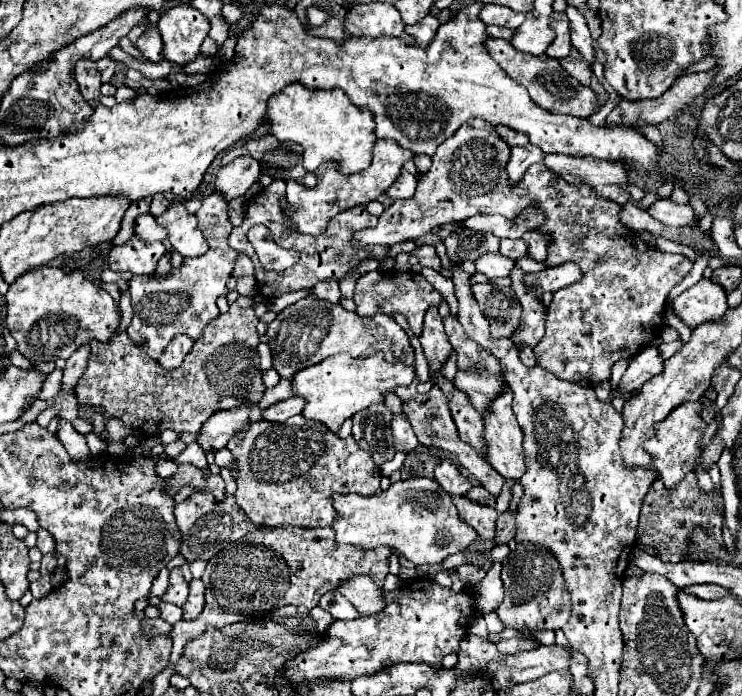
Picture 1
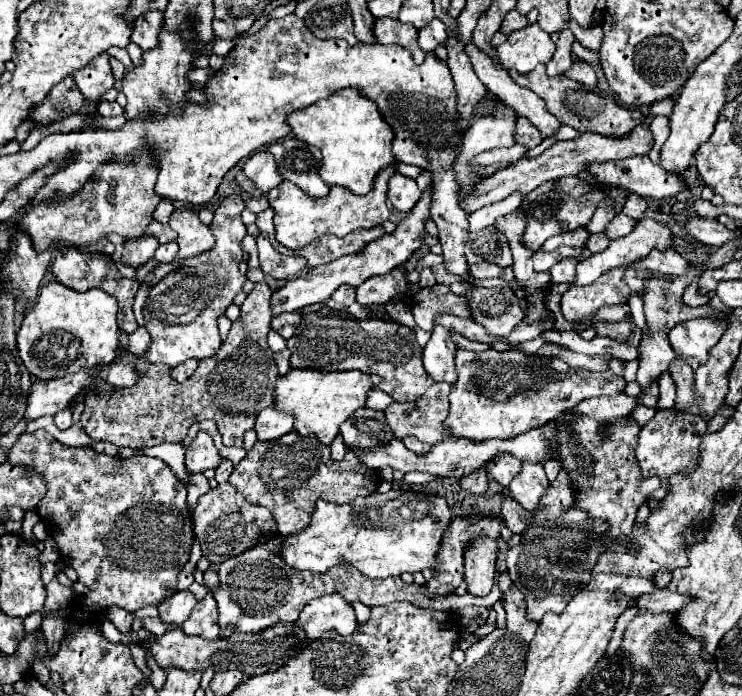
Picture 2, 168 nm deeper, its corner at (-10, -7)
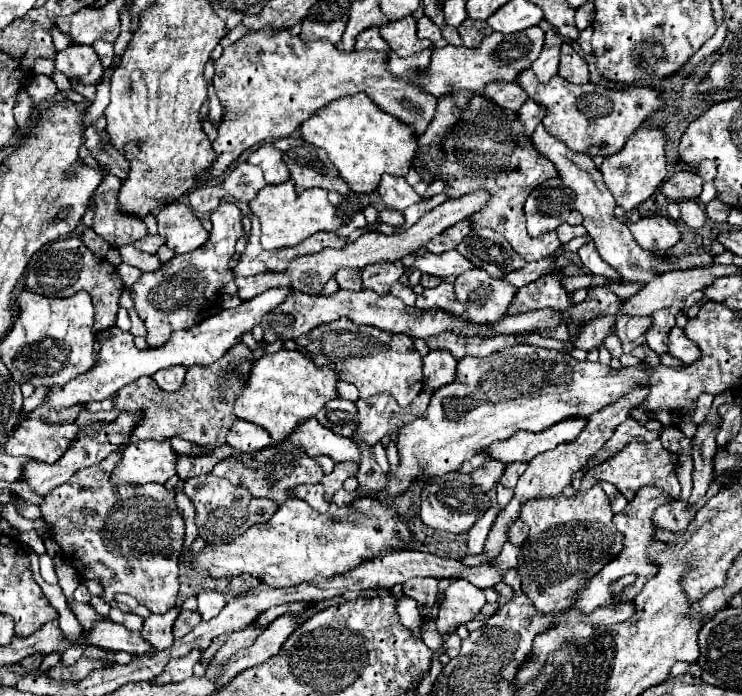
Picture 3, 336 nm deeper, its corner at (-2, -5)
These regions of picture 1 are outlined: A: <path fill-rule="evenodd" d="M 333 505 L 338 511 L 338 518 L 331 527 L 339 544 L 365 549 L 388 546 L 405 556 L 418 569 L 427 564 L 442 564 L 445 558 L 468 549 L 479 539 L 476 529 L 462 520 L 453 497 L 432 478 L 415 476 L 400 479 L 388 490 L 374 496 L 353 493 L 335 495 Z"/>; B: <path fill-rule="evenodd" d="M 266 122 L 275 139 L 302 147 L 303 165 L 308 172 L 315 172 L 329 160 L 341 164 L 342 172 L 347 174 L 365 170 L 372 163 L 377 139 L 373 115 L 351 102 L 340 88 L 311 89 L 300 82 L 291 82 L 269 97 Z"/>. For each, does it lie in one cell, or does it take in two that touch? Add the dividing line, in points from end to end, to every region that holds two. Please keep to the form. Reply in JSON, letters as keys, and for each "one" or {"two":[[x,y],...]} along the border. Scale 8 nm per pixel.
{"A":"one","B":"one"}

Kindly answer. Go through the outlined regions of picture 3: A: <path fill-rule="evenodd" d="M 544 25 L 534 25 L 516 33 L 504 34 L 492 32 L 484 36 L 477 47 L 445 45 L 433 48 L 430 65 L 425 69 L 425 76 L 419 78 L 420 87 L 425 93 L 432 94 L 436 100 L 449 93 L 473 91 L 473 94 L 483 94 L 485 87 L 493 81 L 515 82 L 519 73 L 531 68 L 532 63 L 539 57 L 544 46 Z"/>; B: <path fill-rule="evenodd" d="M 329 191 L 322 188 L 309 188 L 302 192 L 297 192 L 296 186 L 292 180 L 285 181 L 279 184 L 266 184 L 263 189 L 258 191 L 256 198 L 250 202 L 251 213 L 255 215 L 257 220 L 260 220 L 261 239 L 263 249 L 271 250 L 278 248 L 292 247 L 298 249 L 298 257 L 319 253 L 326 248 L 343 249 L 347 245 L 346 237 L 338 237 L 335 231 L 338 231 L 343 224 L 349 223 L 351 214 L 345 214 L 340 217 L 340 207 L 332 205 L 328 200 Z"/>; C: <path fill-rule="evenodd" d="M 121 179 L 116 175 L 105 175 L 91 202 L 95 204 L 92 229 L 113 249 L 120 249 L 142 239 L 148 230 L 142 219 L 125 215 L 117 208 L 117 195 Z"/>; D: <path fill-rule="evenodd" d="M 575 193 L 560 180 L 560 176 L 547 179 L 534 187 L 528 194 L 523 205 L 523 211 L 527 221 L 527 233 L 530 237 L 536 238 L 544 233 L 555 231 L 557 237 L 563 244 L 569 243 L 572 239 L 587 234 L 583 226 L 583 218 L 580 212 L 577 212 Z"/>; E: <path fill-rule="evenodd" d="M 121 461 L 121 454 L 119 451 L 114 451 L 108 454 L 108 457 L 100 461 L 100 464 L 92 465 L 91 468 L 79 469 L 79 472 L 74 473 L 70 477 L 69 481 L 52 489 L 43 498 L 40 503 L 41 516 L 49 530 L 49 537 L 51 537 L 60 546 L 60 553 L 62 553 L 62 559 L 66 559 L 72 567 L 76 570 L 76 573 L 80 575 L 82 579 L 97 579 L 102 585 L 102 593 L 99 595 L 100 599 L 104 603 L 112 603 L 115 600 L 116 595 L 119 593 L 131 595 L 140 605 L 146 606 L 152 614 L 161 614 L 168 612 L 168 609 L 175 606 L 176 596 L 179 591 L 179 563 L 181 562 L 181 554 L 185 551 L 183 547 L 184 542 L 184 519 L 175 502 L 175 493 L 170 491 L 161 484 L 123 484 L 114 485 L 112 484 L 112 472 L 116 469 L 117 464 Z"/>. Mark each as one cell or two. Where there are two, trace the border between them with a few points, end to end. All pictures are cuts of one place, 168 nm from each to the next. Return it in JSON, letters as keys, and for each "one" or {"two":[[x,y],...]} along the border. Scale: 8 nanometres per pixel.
{"A":"one","B":{"two":[[333,232],[315,232],[292,247]]},"C":"one","D":{"two":[[582,225],[563,223],[555,230]]},"E":"one"}

